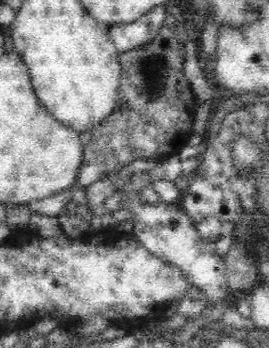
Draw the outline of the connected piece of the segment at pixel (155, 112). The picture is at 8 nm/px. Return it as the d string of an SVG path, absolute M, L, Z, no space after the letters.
M163 22L161 30L155 36L136 47L118 52L118 58L122 71L120 98L114 113L100 128L91 132L89 142L82 149L76 173L78 182L83 187L98 181L103 175L114 173L118 164L123 165L137 158L159 159L166 154L177 155L187 143L194 141L192 126L197 106L184 71L186 45L178 40L175 28Z

